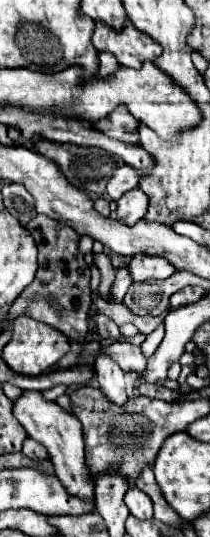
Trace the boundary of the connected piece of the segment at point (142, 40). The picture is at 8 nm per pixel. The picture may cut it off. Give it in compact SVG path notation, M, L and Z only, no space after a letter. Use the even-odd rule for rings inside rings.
M96 22L92 44L98 52L112 52L120 66L128 68L140 68L144 60L154 60L162 50L154 38L136 30L130 22L126 22L122 32L108 30L108 26L100 26L100 22Z

